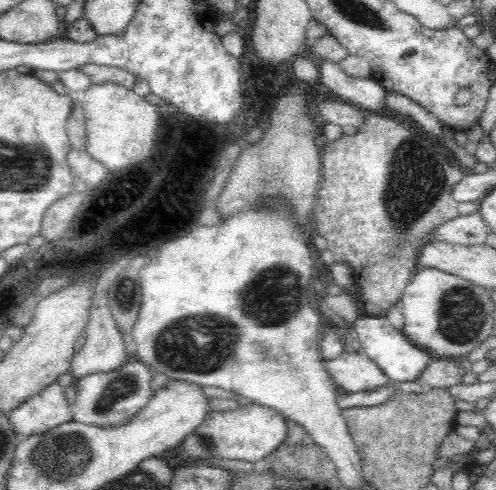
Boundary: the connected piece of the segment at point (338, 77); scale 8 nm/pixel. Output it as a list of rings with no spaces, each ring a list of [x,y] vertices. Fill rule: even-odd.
[[[322,61],[318,64],[320,79],[318,85],[332,91],[341,101],[350,103],[372,113],[390,113],[386,104],[387,91],[375,79],[347,76],[339,64]]]

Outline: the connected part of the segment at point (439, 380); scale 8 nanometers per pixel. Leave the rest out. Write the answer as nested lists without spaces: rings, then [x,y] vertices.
[[[433,358],[428,362],[428,366],[422,370],[422,374],[417,380],[428,382],[434,389],[445,388],[458,384],[467,370],[459,363],[456,358]]]

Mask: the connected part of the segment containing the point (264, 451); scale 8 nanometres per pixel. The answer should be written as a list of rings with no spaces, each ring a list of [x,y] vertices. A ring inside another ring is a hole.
[[[248,404],[224,412],[212,411],[205,416],[205,419],[196,427],[192,433],[181,442],[185,456],[192,458],[218,458],[218,460],[246,460],[261,464],[264,456],[268,456],[284,440],[286,435],[285,416],[268,406],[258,406],[258,404]]]

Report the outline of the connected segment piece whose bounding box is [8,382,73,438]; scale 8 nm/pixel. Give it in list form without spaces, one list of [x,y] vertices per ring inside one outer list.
[[[54,382],[9,412],[9,421],[15,433],[25,438],[72,421],[71,406],[63,389],[58,382]]]

